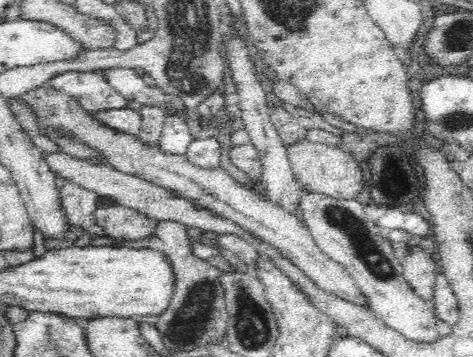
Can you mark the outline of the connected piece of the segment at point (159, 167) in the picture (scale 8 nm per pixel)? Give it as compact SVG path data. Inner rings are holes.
M41 86L37 90L23 94L19 99L27 101L35 108L40 122L44 126L53 126L56 130L69 130L77 139L101 150L106 164L121 172L147 179L181 198L191 199L205 209L209 209L241 226L259 239L277 247L283 256L291 259L305 272L320 289L333 293L357 305L367 306L366 297L360 292L354 279L345 271L342 264L331 260L313 240L307 227L303 226L290 212L267 202L262 193L245 188L220 166L215 170L197 168L183 156L163 154L157 144L153 148L144 146L137 136L115 133L93 119L81 105L65 91L53 87Z

